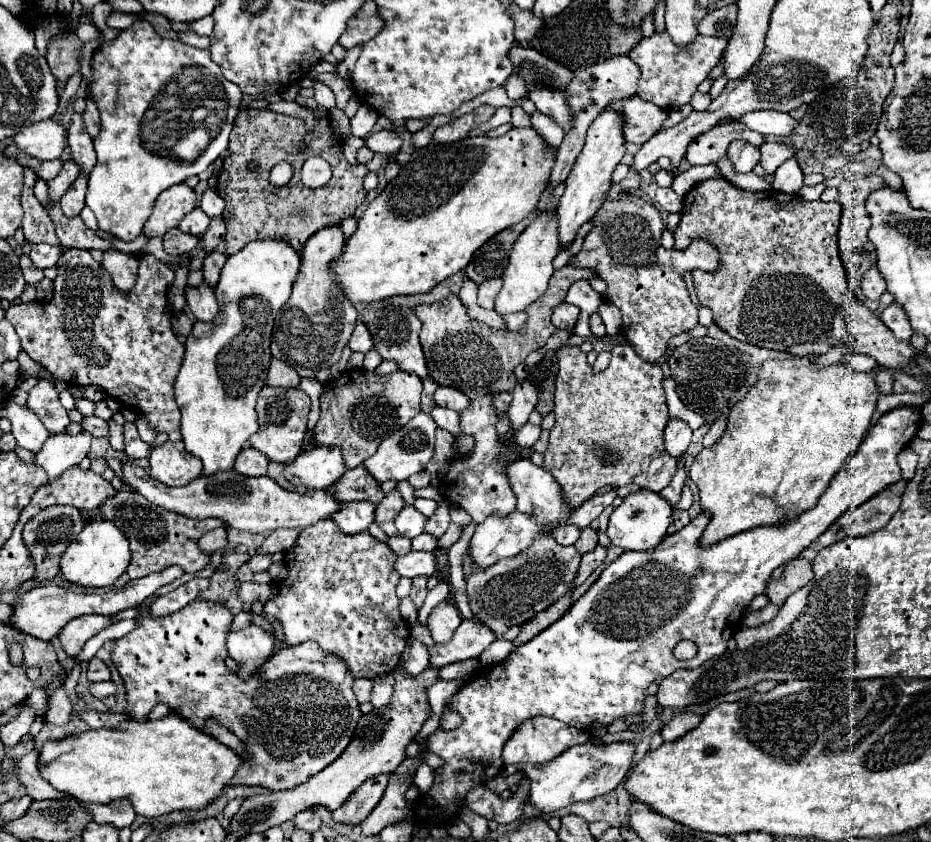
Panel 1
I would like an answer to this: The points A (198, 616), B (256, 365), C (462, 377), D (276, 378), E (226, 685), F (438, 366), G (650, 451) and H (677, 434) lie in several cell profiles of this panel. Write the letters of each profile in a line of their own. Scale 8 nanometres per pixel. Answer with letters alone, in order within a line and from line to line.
A E
B
C F
D
G
H

